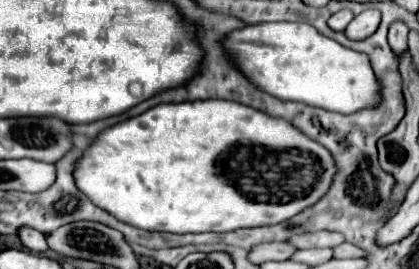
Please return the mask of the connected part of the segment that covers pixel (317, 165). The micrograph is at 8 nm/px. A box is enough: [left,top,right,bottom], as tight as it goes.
[77,99,337,233]

